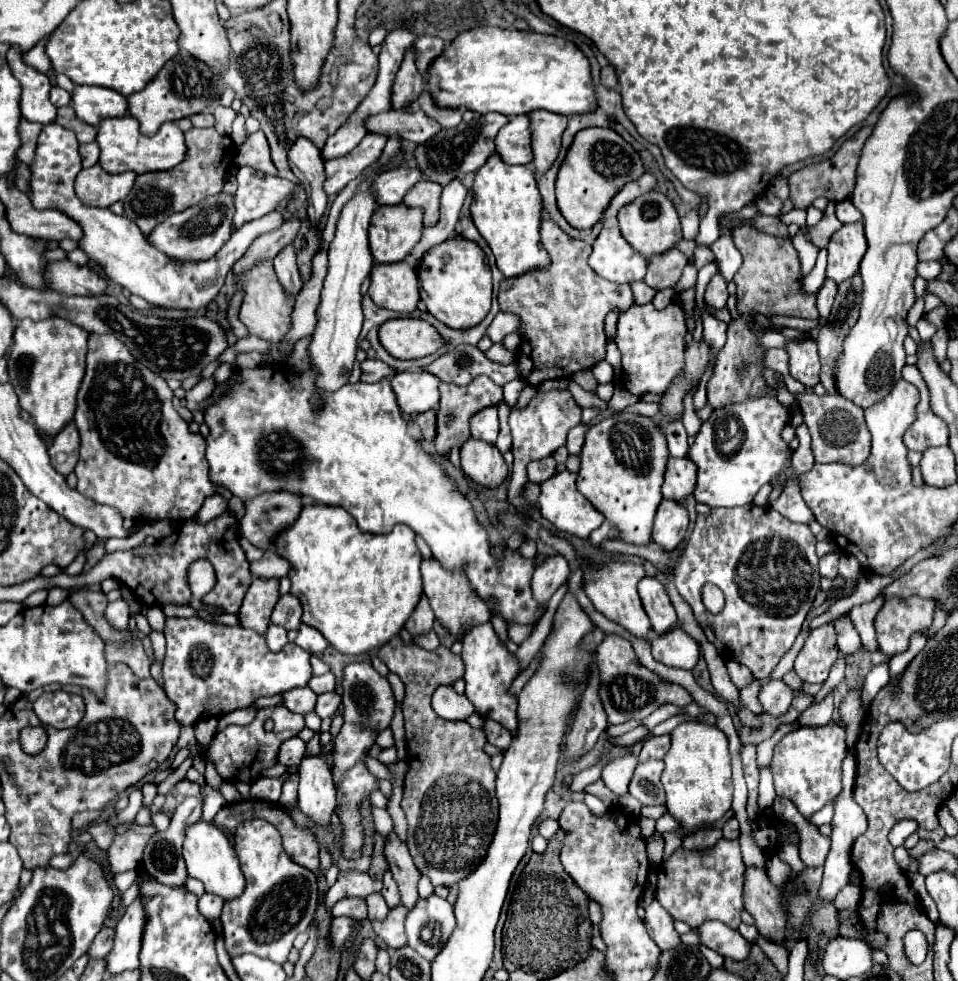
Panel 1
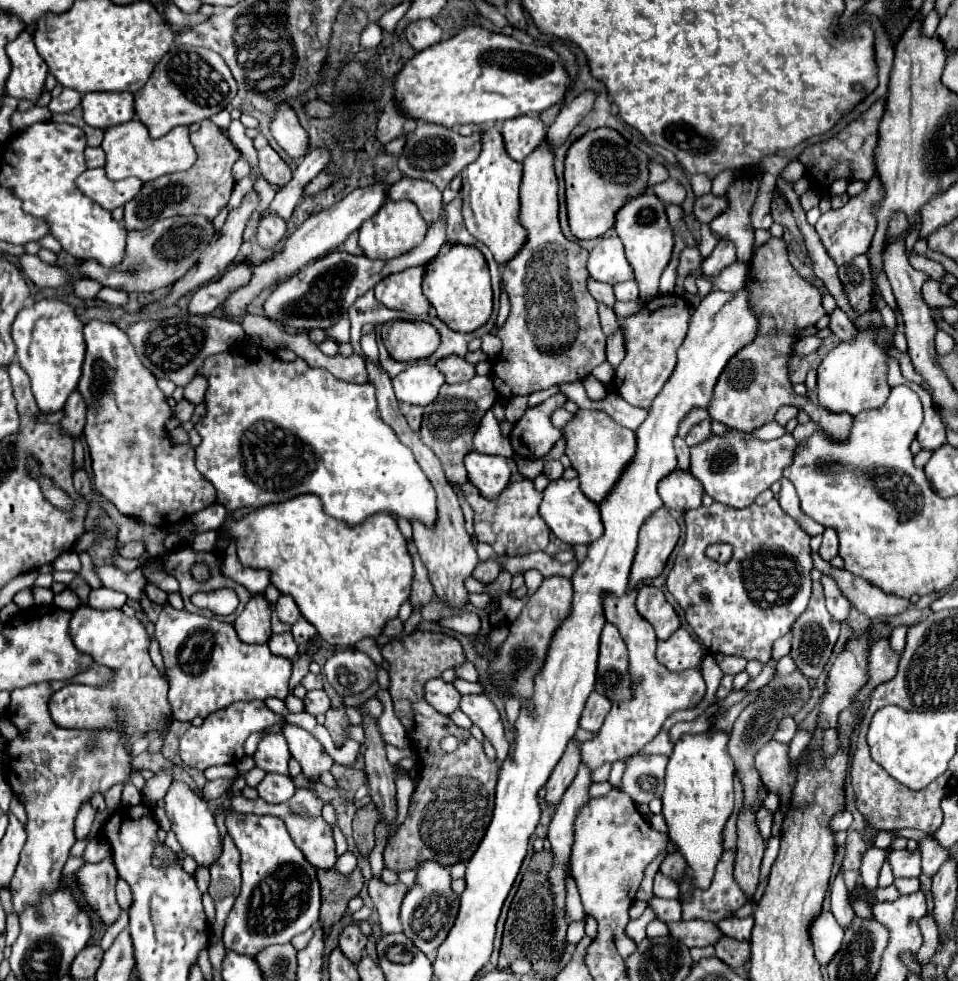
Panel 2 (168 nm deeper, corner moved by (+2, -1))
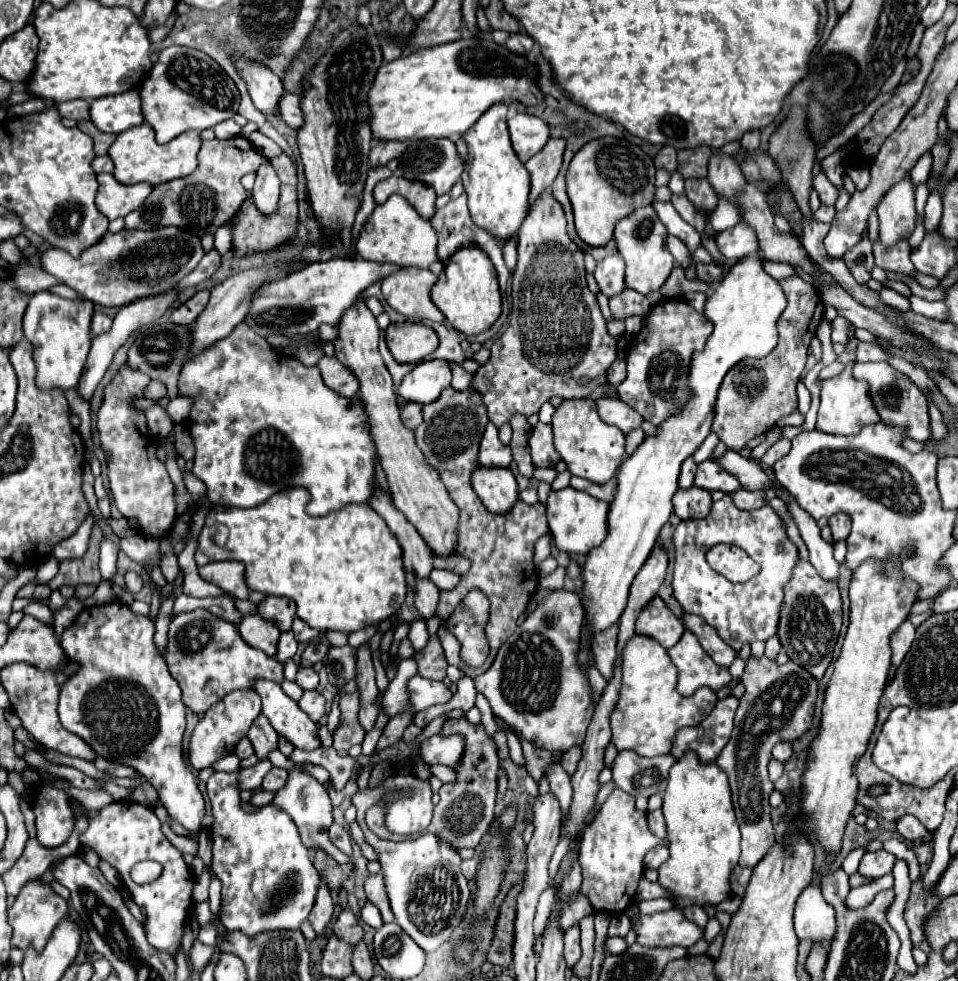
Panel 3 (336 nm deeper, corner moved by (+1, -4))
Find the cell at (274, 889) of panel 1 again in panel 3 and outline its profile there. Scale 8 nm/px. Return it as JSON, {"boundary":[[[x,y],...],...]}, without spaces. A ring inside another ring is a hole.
{"boundary":[[[215,772],[207,780],[207,794],[213,806],[213,872],[219,876],[223,884],[223,906],[225,914],[221,922],[229,932],[241,930],[249,938],[255,938],[263,932],[273,930],[299,930],[299,926],[307,920],[309,912],[315,906],[315,896],[319,890],[319,874],[311,864],[309,850],[301,844],[297,826],[291,816],[279,812],[279,808],[263,806],[255,814],[241,812],[240,790],[237,790],[237,772]]]}

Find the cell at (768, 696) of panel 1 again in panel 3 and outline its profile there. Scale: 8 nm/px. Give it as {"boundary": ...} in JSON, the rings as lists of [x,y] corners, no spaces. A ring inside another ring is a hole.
{"boundary":[[[779,742],[779,744],[773,746],[773,758],[781,760],[781,762],[787,762],[789,756],[791,756],[791,752],[793,752],[793,748],[791,748],[789,742]]]}

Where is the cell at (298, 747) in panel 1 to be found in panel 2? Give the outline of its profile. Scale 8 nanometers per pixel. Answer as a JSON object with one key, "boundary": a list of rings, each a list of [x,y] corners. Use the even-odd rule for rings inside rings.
{"boundary":[[[266,733],[254,753],[256,767],[270,773],[288,773],[288,743],[280,733]]]}

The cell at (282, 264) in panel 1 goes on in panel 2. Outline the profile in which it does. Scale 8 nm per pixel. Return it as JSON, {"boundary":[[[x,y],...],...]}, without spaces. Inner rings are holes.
{"boundary":[[[268,213],[258,223],[256,239],[264,249],[276,249],[278,243],[286,235],[286,221],[282,217],[276,217],[276,213]]]}

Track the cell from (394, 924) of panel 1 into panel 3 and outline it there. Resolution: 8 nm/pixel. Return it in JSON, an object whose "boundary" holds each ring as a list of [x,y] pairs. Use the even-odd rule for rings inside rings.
{"boundary":[[[375,874],[375,876],[369,876],[365,880],[365,894],[367,894],[367,900],[373,902],[381,916],[383,916],[383,922],[393,922],[393,912],[391,912],[391,904],[389,904],[389,896],[387,896],[387,890],[385,890],[385,878],[383,874]]]}

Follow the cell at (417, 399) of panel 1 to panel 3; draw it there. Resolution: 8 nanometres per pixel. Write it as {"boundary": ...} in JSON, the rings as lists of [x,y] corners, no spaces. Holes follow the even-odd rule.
{"boundary":[[[421,360],[397,386],[397,394],[405,402],[417,402],[421,406],[439,398],[441,390],[451,384],[451,370],[445,360]]]}

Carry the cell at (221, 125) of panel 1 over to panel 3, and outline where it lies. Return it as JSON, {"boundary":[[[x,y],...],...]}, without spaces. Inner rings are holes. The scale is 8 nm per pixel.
{"boundary":[[[227,220],[227,224],[219,226],[215,232],[215,248],[221,254],[231,250],[231,236],[233,236],[233,220]]]}

